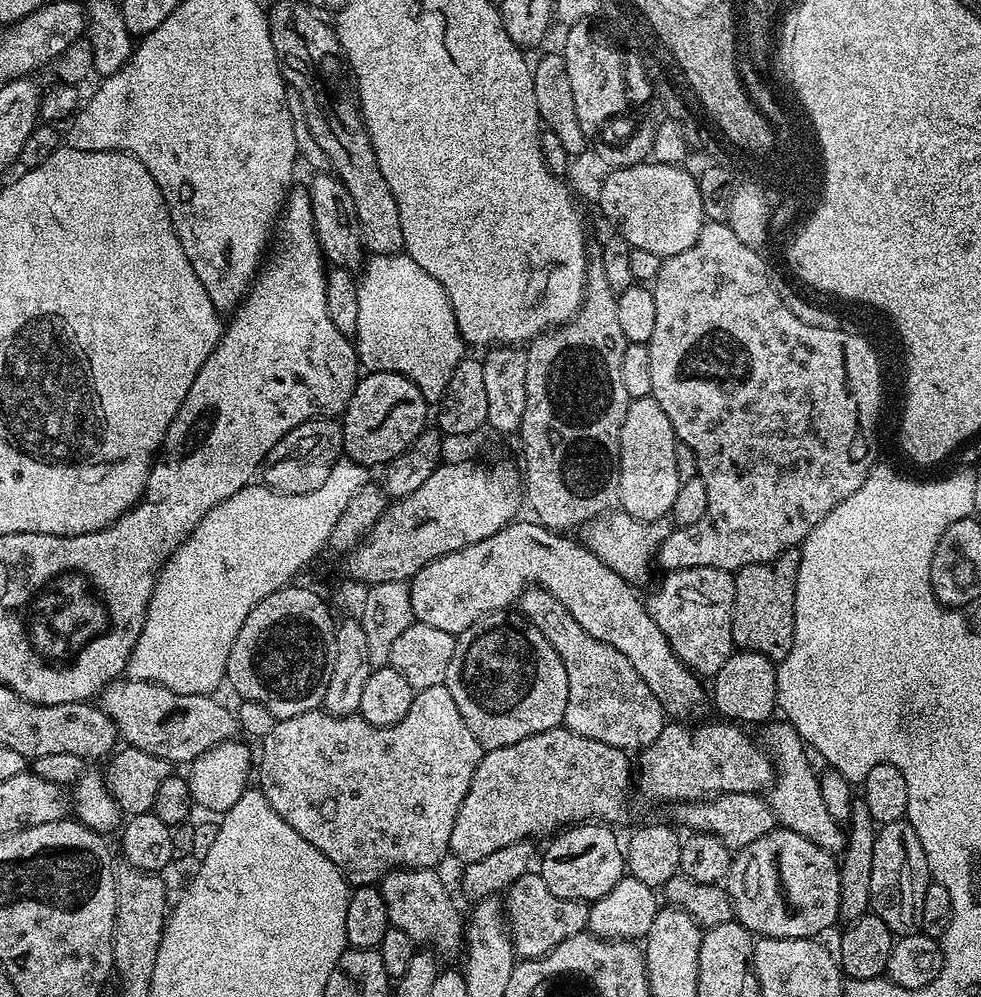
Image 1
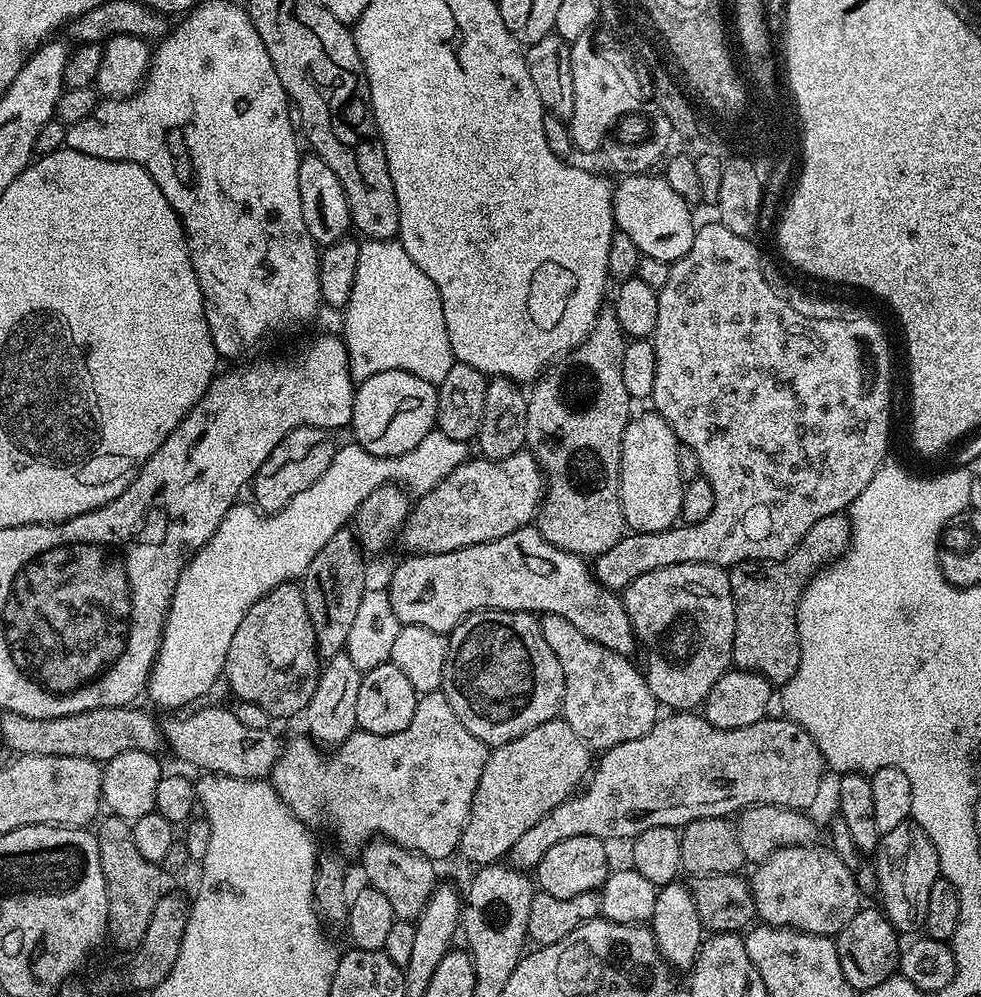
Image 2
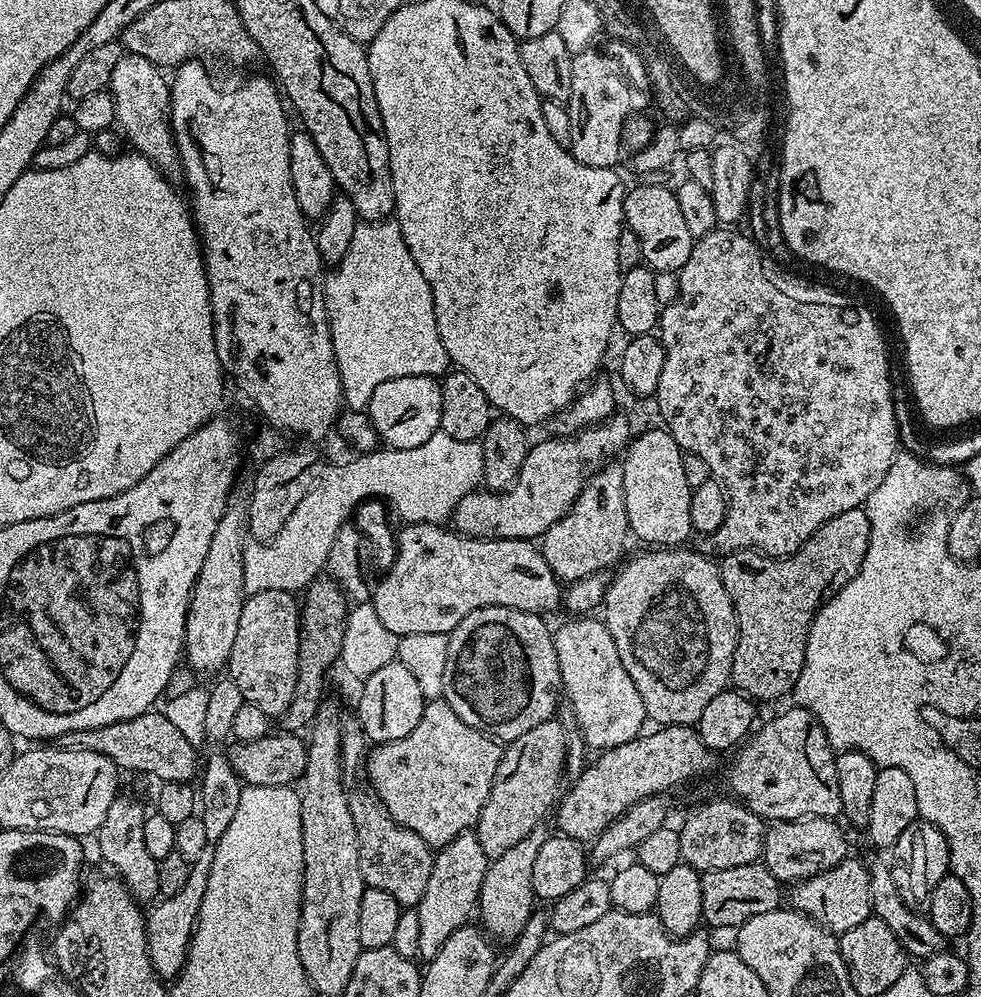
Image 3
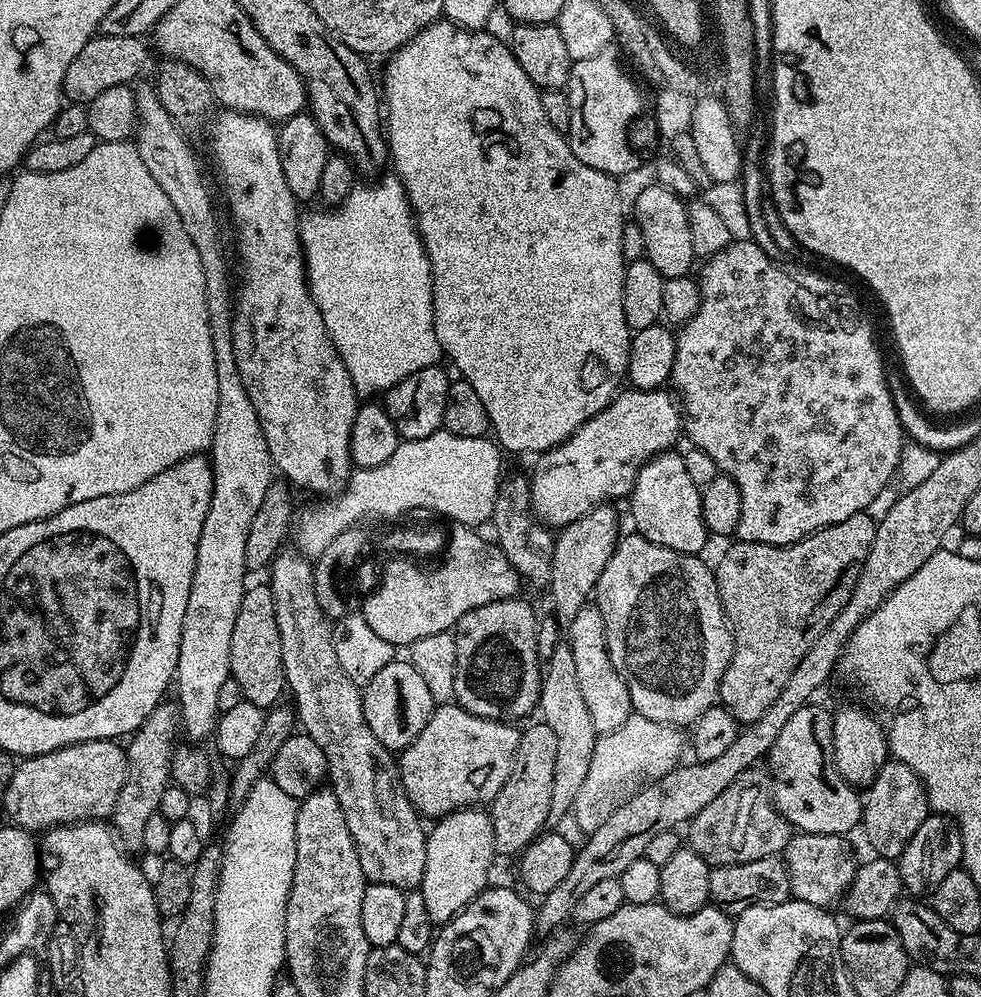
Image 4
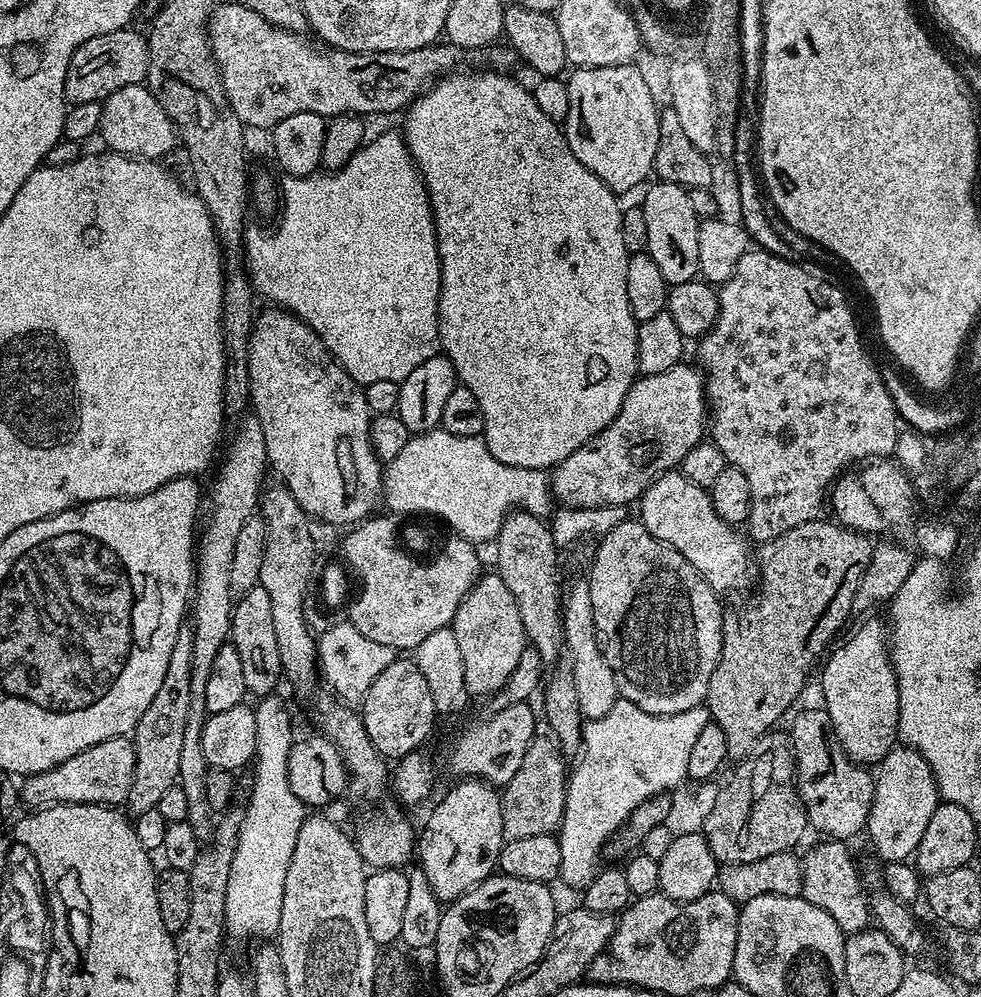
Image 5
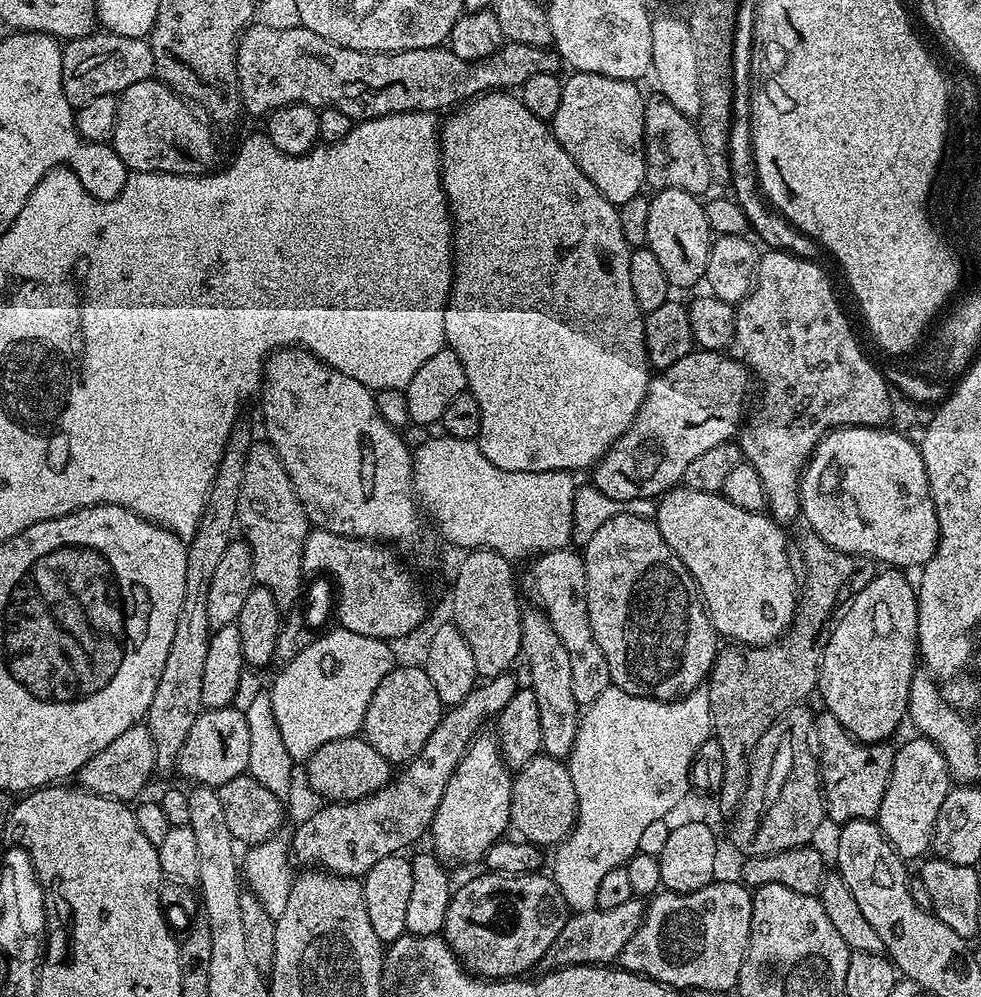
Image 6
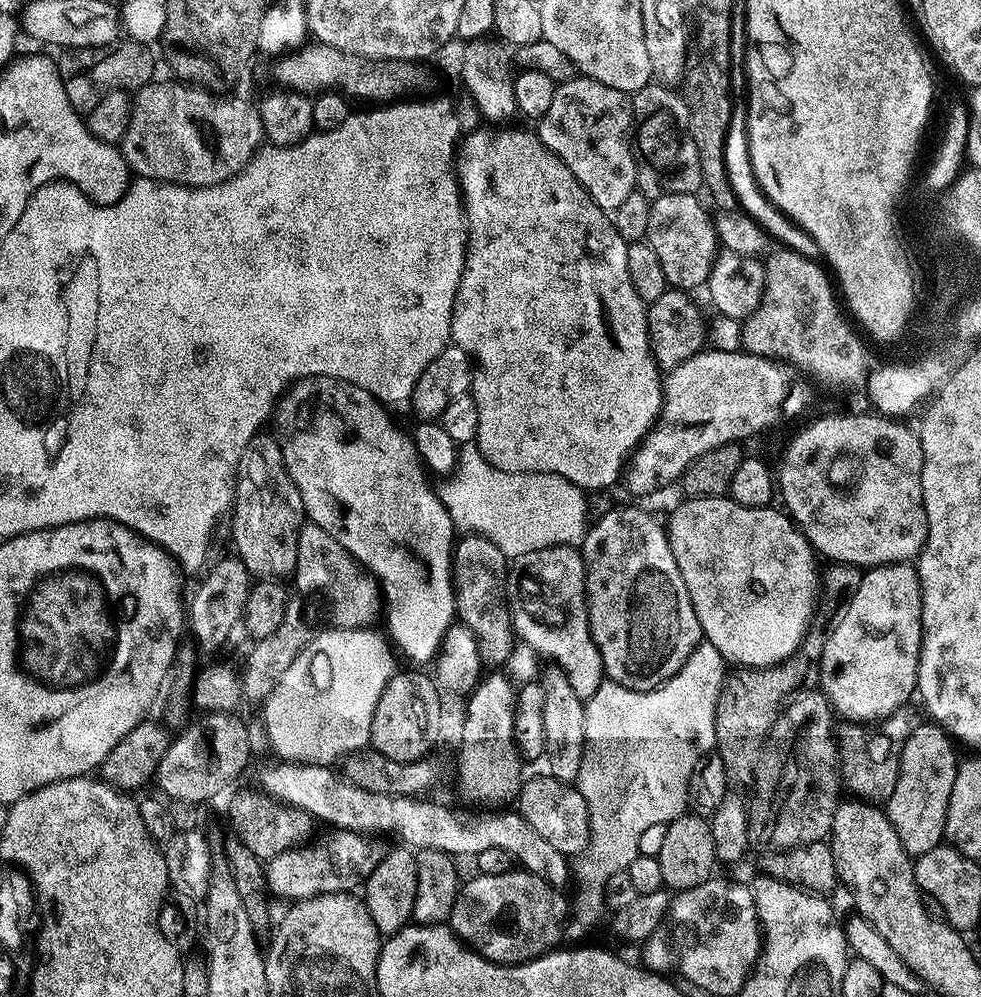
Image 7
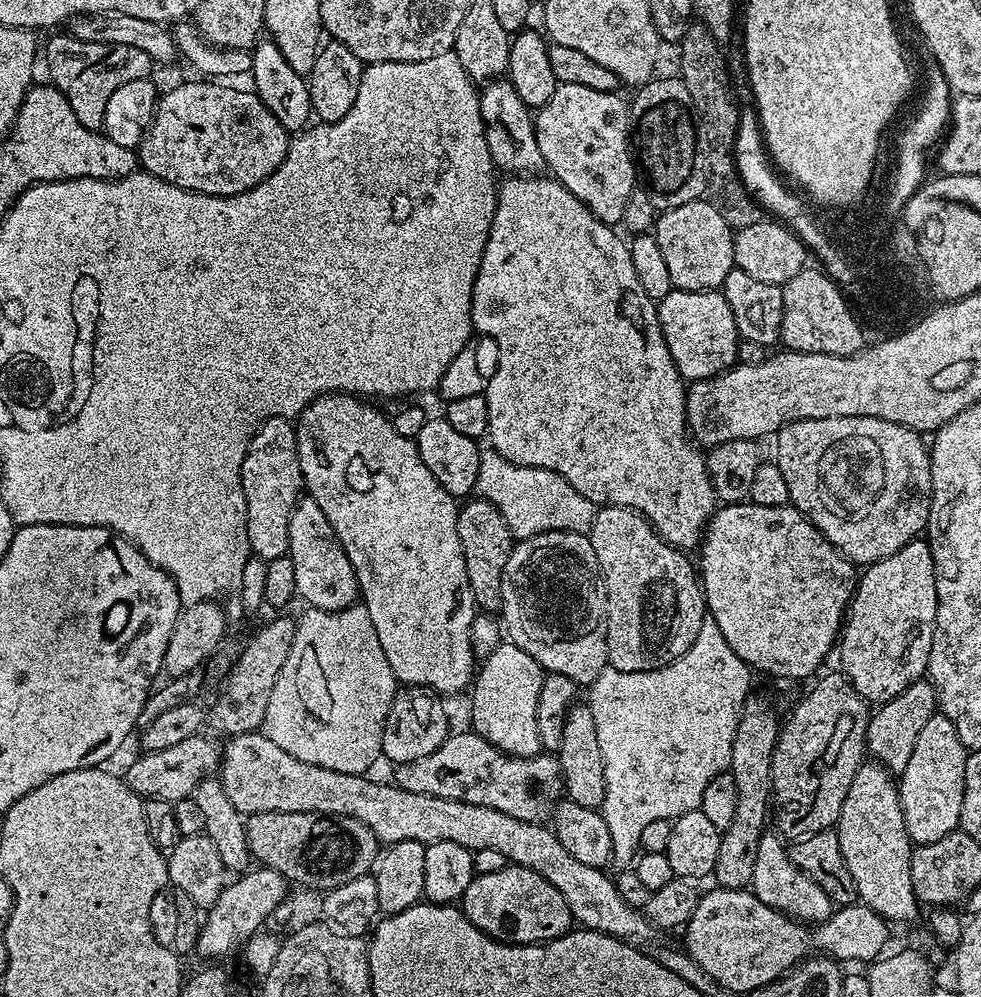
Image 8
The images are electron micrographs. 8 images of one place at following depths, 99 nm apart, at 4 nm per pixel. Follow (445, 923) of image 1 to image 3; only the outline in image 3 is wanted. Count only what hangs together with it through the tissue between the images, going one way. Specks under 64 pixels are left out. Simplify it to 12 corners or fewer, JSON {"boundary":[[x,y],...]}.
{"boundary":[[349,791],[365,885],[415,908],[434,849],[375,792]]}

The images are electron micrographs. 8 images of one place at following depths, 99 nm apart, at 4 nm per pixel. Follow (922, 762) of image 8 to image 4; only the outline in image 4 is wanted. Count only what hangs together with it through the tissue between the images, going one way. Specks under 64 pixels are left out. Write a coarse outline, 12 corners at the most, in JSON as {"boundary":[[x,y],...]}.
{"boundary":[[894,759],[863,801],[862,829],[895,861],[930,815],[924,783]]}

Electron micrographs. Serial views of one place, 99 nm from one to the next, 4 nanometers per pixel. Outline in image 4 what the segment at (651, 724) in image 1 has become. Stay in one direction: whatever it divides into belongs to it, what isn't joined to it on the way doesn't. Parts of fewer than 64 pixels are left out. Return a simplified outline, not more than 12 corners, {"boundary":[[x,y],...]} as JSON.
{"boundary":[[600,611],[566,625],[578,687],[597,734],[634,709],[610,662]]}

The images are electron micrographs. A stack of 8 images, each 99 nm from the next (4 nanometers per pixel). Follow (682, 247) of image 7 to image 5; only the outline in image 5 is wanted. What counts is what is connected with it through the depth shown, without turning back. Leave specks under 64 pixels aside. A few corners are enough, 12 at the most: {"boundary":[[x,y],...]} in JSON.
{"boundary":[[656,182],[642,201],[647,254],[668,285],[697,279],[689,189]]}

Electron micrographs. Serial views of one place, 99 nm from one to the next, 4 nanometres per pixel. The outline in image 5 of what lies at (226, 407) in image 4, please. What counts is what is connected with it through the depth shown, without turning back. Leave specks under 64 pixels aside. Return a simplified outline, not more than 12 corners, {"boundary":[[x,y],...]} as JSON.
{"boundary":[[255,414],[239,417],[194,560],[192,709],[178,781],[211,841],[202,754],[211,663],[229,643],[234,542],[270,465]]}

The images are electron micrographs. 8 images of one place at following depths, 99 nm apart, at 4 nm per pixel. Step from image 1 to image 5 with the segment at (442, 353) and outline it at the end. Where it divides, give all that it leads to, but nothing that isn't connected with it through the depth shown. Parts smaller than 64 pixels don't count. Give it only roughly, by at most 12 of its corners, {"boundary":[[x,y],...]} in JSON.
{"boundary":[[399,131],[284,176],[253,289],[363,376],[441,351],[440,255]]}

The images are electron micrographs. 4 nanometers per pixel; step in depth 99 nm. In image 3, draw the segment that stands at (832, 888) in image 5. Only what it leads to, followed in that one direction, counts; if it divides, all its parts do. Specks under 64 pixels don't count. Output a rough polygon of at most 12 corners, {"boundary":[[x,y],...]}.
{"boundary":[[835,819],[773,823],[762,863],[807,881],[850,856]]}

